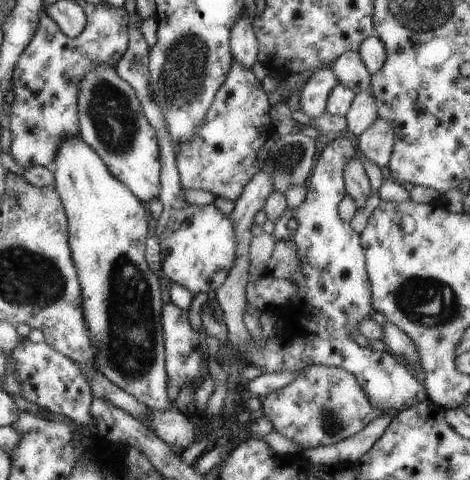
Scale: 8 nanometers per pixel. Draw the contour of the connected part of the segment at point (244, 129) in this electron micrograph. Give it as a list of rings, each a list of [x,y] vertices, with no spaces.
[[[231,57],[231,67],[225,81],[219,85],[203,121],[193,129],[193,137],[179,143],[175,151],[177,186],[180,192],[187,189],[203,189],[216,197],[235,201],[243,186],[260,170],[257,153],[274,132],[269,118],[268,95],[251,70],[243,69]]]

